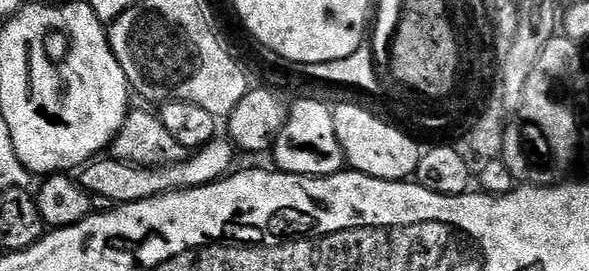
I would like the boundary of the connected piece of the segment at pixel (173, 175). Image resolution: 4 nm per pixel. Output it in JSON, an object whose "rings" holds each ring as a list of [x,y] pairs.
{"rings":[[[217,139],[204,149],[185,156],[183,161],[173,165],[162,165],[155,169],[143,169],[137,165],[128,165],[124,161],[93,159],[79,170],[78,180],[80,186],[93,197],[105,197],[116,205],[129,205],[135,201],[160,197],[164,193],[174,193],[181,189],[197,189],[212,181],[219,181],[233,168],[231,167],[232,153],[234,154],[234,146],[231,141]]]}

